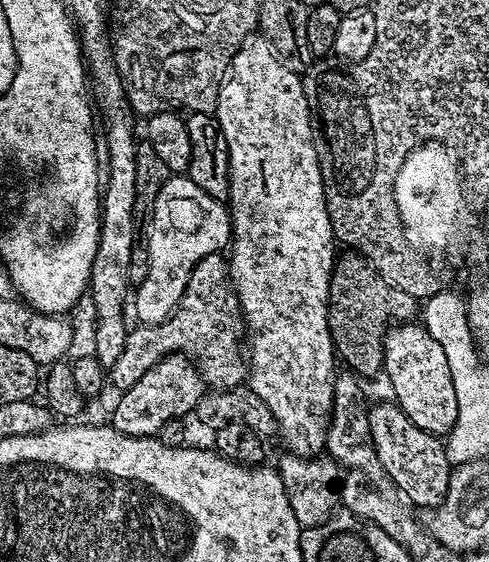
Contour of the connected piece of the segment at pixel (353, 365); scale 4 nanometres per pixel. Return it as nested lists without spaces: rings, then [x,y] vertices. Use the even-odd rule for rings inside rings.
[[[347,251],[336,260],[331,270],[331,286],[327,300],[327,322],[331,341],[340,362],[360,378],[371,377],[383,368],[383,334],[385,327],[416,320],[421,305],[416,297],[391,285],[354,251]]]

